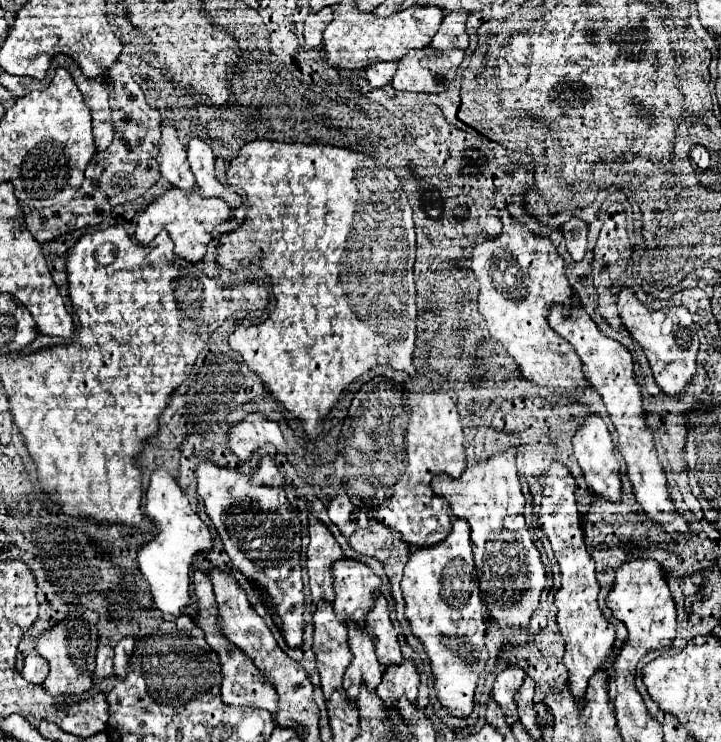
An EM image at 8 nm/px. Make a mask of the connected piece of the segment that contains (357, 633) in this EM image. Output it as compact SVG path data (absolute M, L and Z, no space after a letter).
M348 627L348 645L352 651L350 667L344 675L346 695L356 699L360 683L366 683L374 691L382 679L382 667L374 655L374 639L366 635L364 627Z

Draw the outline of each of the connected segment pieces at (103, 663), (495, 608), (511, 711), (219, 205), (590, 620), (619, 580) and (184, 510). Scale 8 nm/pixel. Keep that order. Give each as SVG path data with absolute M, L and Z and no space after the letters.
M100 645L98 655L96 655L96 671L94 671L94 681L98 677L112 675L112 659L114 659L114 647L110 645Z
M508 447L506 451L488 457L484 463L468 467L458 479L436 475L430 487L450 503L456 517L464 517L470 523L476 573L488 615L496 619L498 625L528 627L528 621L538 607L540 593L546 587L546 579L540 553L524 521L524 495L520 491L514 457L516 447Z
M506 665L506 669L496 677L494 681L494 689L492 689L492 697L494 701L500 705L508 725L512 725L514 721L518 721L518 711L516 711L516 703L514 703L514 693L518 691L518 687L524 681L524 671L518 665Z
M170 187L168 193L148 203L148 207L142 211L134 235L140 245L148 245L162 229L166 229L174 241L174 253L186 261L198 263L206 253L206 245L210 241L214 225L226 221L232 215L230 211L232 209L224 199L204 199L198 187L194 187L190 195L186 195L186 191L182 191L180 187Z
M552 461L548 471L544 471L538 477L538 483L544 489L540 513L538 513L538 525L550 539L554 557L560 565L562 585L554 595L554 603L558 607L558 627L566 641L564 663L570 673L568 675L570 691L580 701L588 685L588 679L596 673L598 667L606 667L606 655L614 645L616 629L610 627L610 623L604 619L596 601L600 587L594 575L594 561L584 543L584 529L582 529L578 503L576 503L576 481L570 469L560 461Z
M632 559L618 567L614 587L606 597L606 605L612 609L614 617L628 627L628 639L620 649L620 655L614 661L616 675L634 673L636 663L642 655L656 647L668 647L676 637L676 609L674 597L670 595L664 569L658 561L650 559Z
M154 469L150 473L148 485L148 519L156 527L156 535L152 541L142 543L138 547L138 569L144 579L150 583L150 593L154 599L154 607L166 615L178 615L184 605L190 601L190 565L198 551L212 549L212 535L202 519L192 511L184 491L164 469Z

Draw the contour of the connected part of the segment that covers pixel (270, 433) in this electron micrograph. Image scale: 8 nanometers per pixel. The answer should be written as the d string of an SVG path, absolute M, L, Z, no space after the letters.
M246 413L240 423L232 423L228 429L230 451L248 461L250 455L264 443L272 443L278 451L284 451L284 437L276 421L266 419L262 413Z

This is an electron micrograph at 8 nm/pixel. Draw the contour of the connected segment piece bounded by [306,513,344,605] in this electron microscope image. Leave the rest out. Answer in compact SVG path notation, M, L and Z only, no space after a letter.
M306 513L310 521L310 545L306 551L306 569L310 575L310 589L312 589L312 603L316 605L320 599L334 601L332 589L332 563L342 559L344 553L336 543L334 535L328 527L318 521L316 513Z

